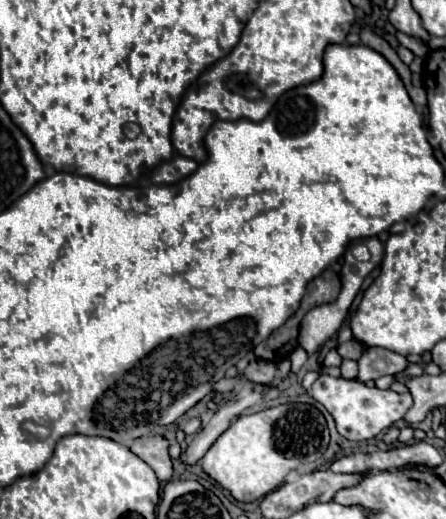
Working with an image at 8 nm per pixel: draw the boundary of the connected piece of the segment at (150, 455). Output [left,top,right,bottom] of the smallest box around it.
[131,436,173,480]

